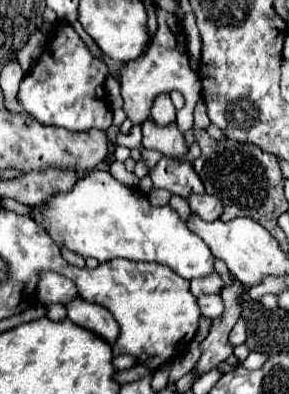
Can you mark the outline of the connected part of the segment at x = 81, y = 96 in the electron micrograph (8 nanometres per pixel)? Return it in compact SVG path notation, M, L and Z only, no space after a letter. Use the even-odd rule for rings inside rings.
M59 24L47 40L35 68L23 78L17 100L23 110L41 124L61 126L75 132L85 132L91 128L107 130L113 120L103 88L107 74L107 64L91 56L77 32L69 24Z

